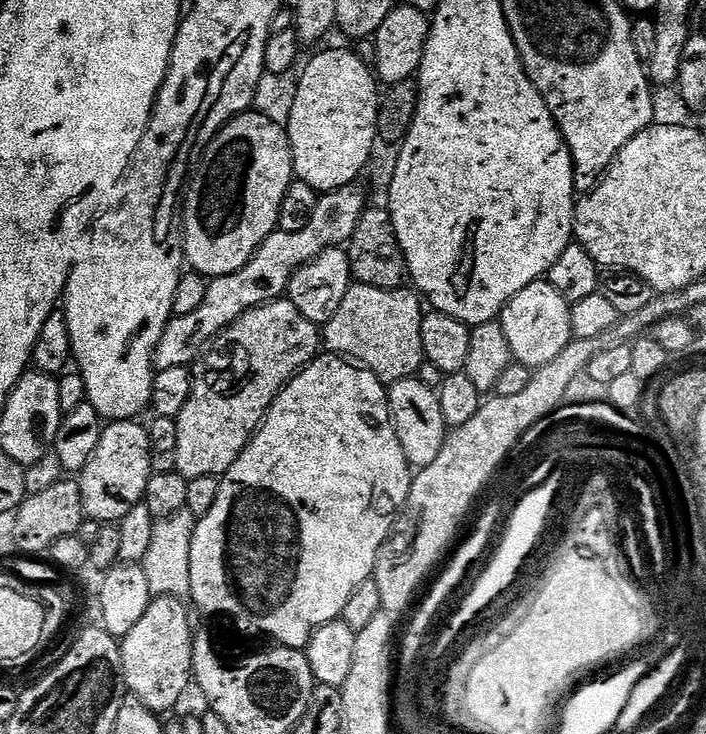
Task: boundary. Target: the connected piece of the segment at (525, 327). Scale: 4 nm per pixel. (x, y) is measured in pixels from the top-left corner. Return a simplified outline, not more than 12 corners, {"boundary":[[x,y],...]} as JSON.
{"boundary":[[547,279],[498,317],[513,361],[554,362],[574,339],[570,305]]}

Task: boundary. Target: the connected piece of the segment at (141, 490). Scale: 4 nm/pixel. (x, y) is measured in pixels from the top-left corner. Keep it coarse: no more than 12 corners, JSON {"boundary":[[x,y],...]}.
{"boundary":[[113,420],[78,473],[89,521],[118,522],[154,475],[152,440]]}

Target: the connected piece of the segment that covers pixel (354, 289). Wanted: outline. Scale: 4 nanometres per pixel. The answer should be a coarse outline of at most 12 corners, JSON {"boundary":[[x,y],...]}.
{"boundary":[[353,283],[323,325],[329,353],[385,386],[426,364],[422,300]]}

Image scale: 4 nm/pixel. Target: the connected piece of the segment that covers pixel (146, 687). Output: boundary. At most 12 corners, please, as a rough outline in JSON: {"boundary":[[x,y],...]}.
{"boundary":[[157,596],[119,641],[127,691],[165,714],[193,683],[185,601]]}

